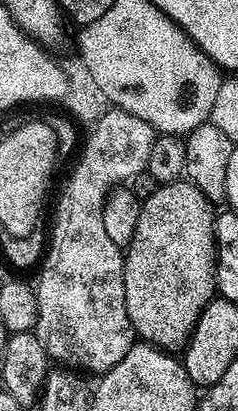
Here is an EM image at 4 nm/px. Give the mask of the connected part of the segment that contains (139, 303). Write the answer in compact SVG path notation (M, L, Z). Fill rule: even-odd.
M188 180L158 185L154 194L143 199L139 224L135 224L135 236L131 236L131 244L123 254L127 316L133 325L134 335L142 343L166 352L180 351L193 335L203 308L213 301L217 289L217 237L213 231L214 217L214 203Z

